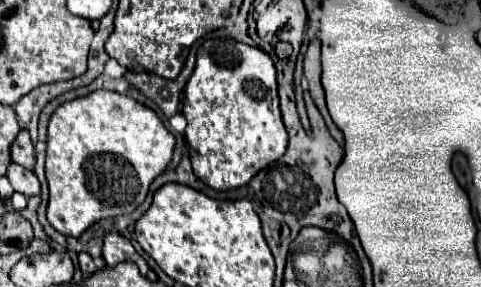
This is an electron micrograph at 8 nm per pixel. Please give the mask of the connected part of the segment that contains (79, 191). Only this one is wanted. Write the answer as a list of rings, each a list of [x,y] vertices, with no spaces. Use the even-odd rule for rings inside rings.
[[[92,91],[86,97],[62,103],[50,117],[46,141],[46,179],[50,199],[46,207],[48,223],[62,235],[80,237],[92,223],[122,213],[132,213],[148,195],[148,187],[172,159],[174,135],[164,127],[160,117],[126,95],[114,91]]]

